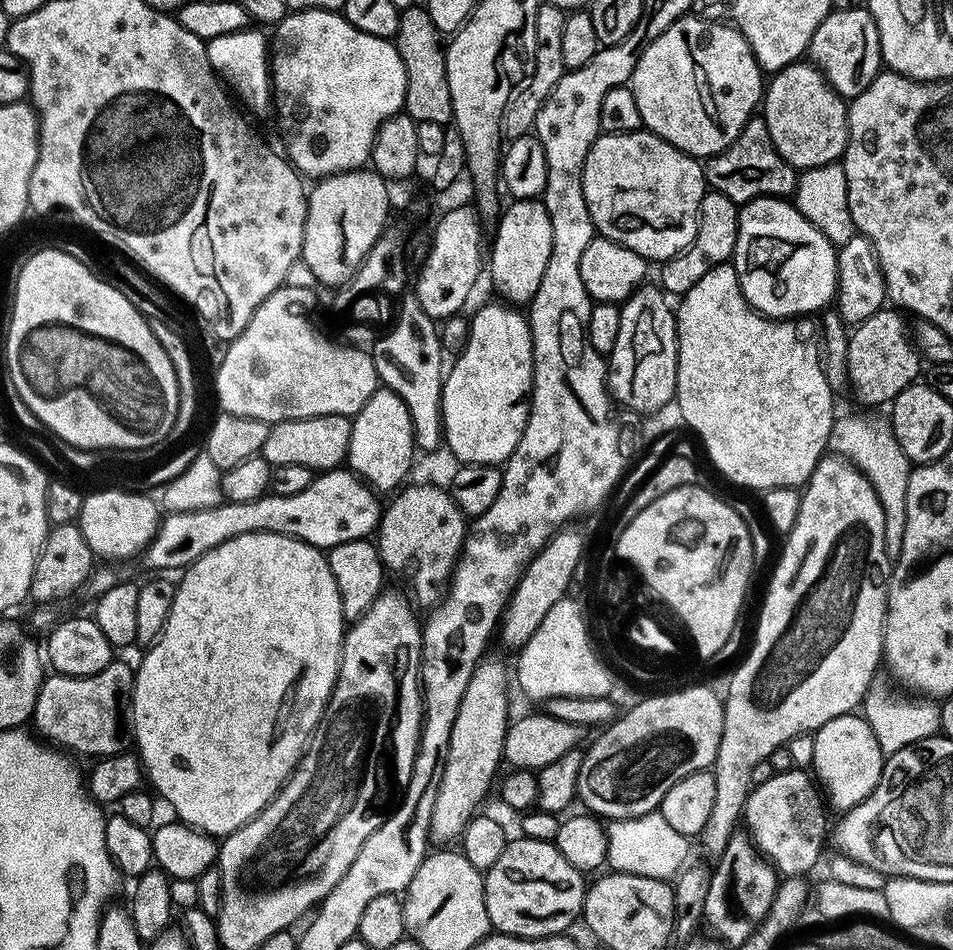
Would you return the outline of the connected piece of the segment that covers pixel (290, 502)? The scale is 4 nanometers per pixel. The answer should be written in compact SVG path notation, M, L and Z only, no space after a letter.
M324 470L313 479L302 494L274 496L265 494L248 504L228 502L228 512L216 512L212 520L204 516L208 524L208 540L212 536L226 536L229 539L241 532L277 532L293 536L310 546L327 550L342 542L363 540L377 531L382 515L377 493L350 470Z

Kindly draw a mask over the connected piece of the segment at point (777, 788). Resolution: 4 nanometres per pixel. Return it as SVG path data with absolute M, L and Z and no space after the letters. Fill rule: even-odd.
M795 766L787 772L777 772L769 775L769 780L764 780L760 785L753 787L748 794L748 800L744 804L742 813L742 824L746 827L748 836L752 843L759 849L765 860L769 861L781 877L803 877L806 872L820 860L820 851L824 848L824 835L829 835L830 820L824 813L825 801L822 799L822 792L814 783L813 777L807 771Z

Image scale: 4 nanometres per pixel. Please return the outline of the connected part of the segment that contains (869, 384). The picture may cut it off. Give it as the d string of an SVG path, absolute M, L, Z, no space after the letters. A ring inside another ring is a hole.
M888 306L851 329L848 337L848 383L851 395L856 395L864 404L891 405L902 390L921 379L922 357L903 318L895 307Z

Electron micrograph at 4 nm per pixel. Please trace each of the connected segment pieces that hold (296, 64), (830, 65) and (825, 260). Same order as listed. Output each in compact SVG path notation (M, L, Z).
M309 8L307 10L296 10L284 17L282 23L275 25L276 37L270 40L270 79L272 81L272 100L274 101L274 112L280 119L280 132L284 135L284 144L288 147L286 159L301 177L323 178L336 176L340 172L355 172L363 169L369 163L372 155L372 143L376 132L390 117L397 115L403 109L404 95L406 94L406 70L402 66L402 58L398 54L395 43L392 40L374 38L374 34L362 34L362 30L354 30L350 22L336 10L325 10L323 8Z
M867 7L842 10L837 8L829 12L822 26L814 30L807 55L830 82L830 86L839 96L851 98L862 94L870 82L882 70L880 58L880 35L874 18Z
M759 196L740 208L738 242L730 263L736 269L742 294L748 305L763 316L787 321L789 318L796 318L792 316L804 316L807 312L819 313L835 301L837 251L837 245L829 242L826 234L822 234L822 230L818 230L814 222L806 219L791 199Z

